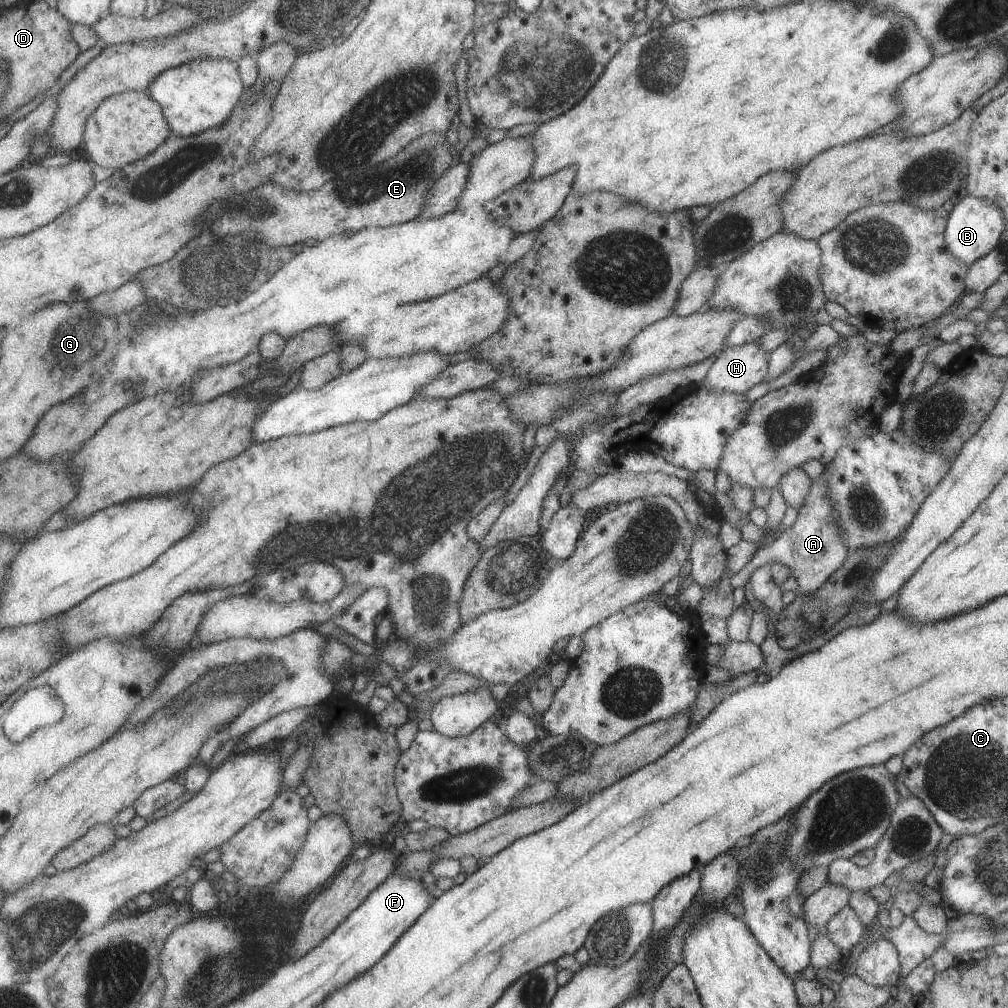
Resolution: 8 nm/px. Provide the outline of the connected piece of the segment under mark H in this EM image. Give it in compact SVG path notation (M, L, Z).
M755 341L734 347L723 347L714 355L709 372L701 384L707 390L731 391L744 394L755 384L766 380L769 353Z

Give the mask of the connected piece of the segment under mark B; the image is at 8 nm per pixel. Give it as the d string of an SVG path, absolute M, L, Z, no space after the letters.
M963 193L954 201L954 207L947 215L946 227L943 231L947 250L966 266L998 248L999 236L1004 228L1004 218L994 202Z

